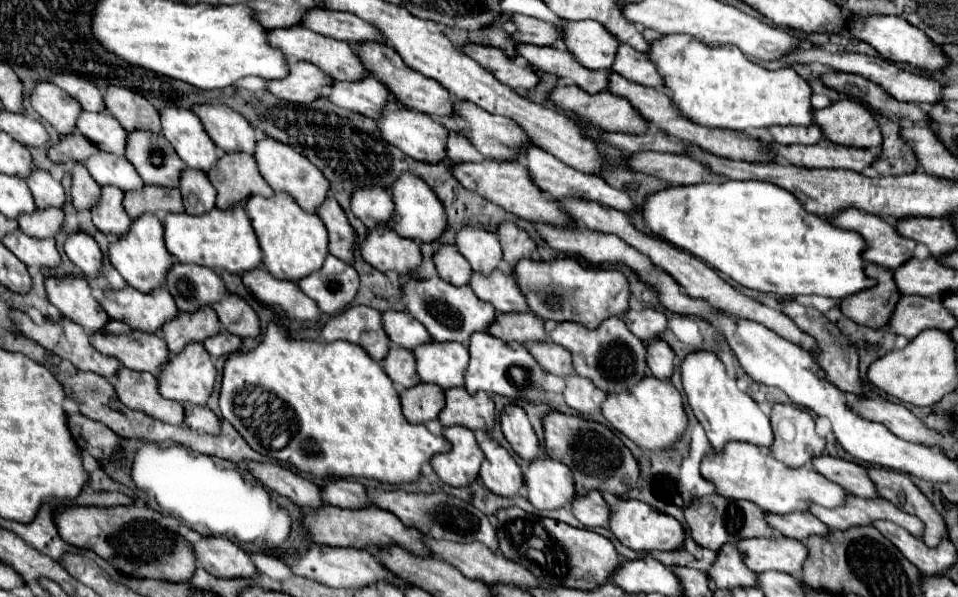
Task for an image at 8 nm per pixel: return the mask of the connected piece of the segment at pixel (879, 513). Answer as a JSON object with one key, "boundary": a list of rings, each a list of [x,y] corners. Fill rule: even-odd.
{"boundary":[[[847,497],[841,507],[835,509],[825,509],[821,505],[811,505],[809,513],[813,513],[817,519],[821,519],[829,529],[849,529],[849,527],[859,527],[859,525],[871,525],[871,521],[885,519],[901,525],[907,529],[911,535],[921,537],[921,521],[917,517],[901,513],[901,509],[887,499],[863,499],[863,497]]]}

